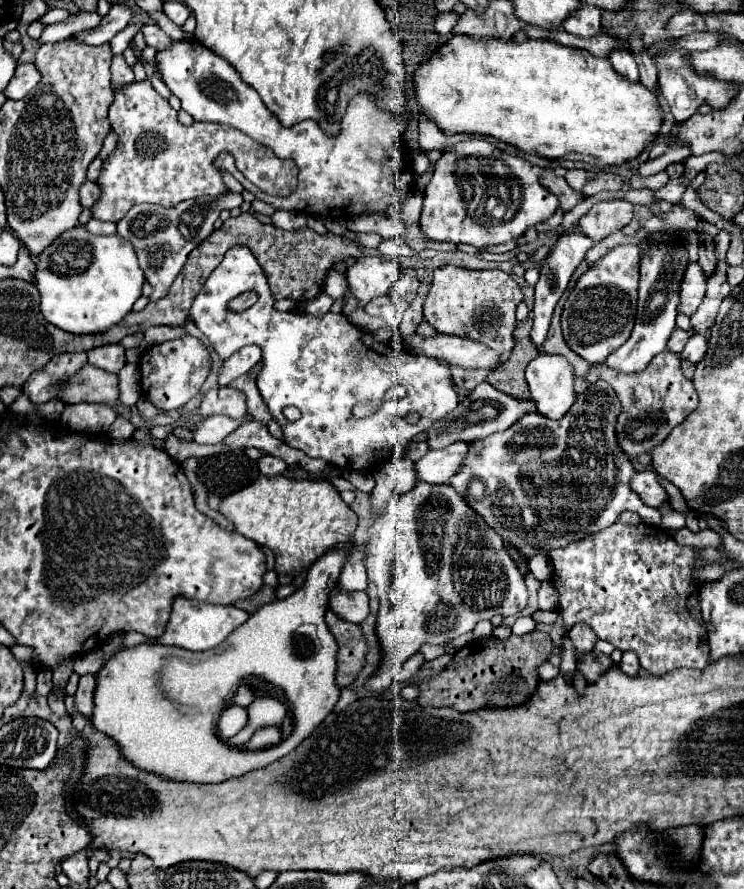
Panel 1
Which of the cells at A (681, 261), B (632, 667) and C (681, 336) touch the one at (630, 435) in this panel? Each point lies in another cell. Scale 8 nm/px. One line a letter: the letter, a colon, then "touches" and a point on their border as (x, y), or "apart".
A: touches (633, 372)
B: apart
C: touches (673, 351)

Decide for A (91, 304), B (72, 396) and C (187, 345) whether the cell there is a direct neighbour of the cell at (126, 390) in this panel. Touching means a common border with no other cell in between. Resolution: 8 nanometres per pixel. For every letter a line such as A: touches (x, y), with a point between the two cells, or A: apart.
A: apart
B: touches (118, 389)
C: touches (141, 378)

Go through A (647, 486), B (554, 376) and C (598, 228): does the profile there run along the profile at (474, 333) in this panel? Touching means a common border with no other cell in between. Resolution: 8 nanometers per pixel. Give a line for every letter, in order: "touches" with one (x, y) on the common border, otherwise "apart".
A: apart
B: apart
C: apart

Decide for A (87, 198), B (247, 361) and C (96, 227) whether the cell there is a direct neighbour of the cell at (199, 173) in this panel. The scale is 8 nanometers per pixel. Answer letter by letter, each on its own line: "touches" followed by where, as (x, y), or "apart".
A: touches (98, 196)
B: apart
C: touches (104, 220)

